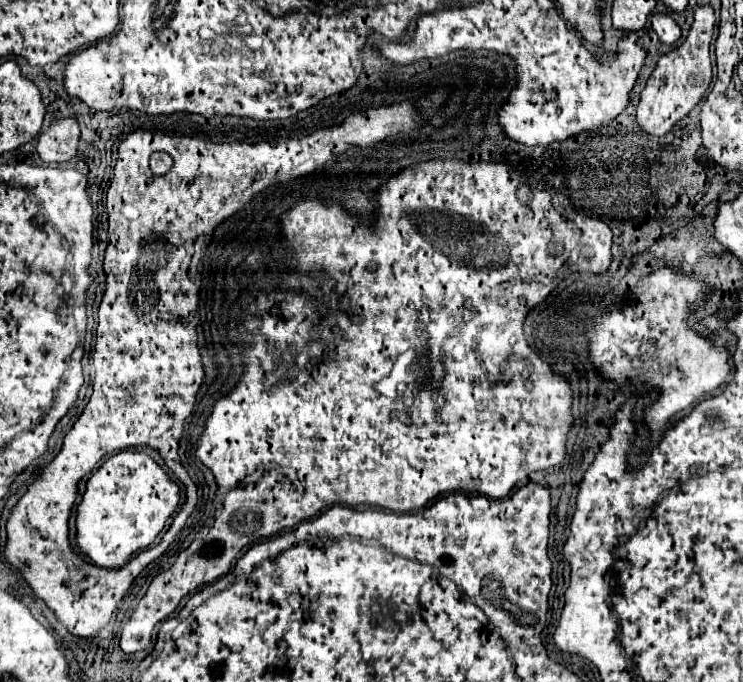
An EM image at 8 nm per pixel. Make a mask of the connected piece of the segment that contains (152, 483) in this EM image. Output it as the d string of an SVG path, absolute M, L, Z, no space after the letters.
M120 451L104 461L86 481L86 491L76 507L76 545L98 567L118 569L136 551L148 549L164 529L166 519L176 513L180 487L148 455Z

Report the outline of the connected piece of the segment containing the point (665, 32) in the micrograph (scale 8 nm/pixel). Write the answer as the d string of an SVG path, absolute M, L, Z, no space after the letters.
M654 13L650 17L650 21L652 21L652 29L656 31L656 35L660 37L662 43L674 45L680 39L680 27L678 27L678 23L670 15Z

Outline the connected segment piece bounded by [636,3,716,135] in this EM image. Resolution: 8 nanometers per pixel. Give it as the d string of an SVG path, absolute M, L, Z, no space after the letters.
M712 3L698 5L694 11L694 23L690 27L686 41L660 57L656 69L652 71L650 79L646 81L646 87L640 93L640 101L636 107L638 125L646 133L652 133L652 135L668 133L702 99L704 91L710 85L710 77L712 77L710 41L712 41L714 21L716 21L716 17L714 17Z

